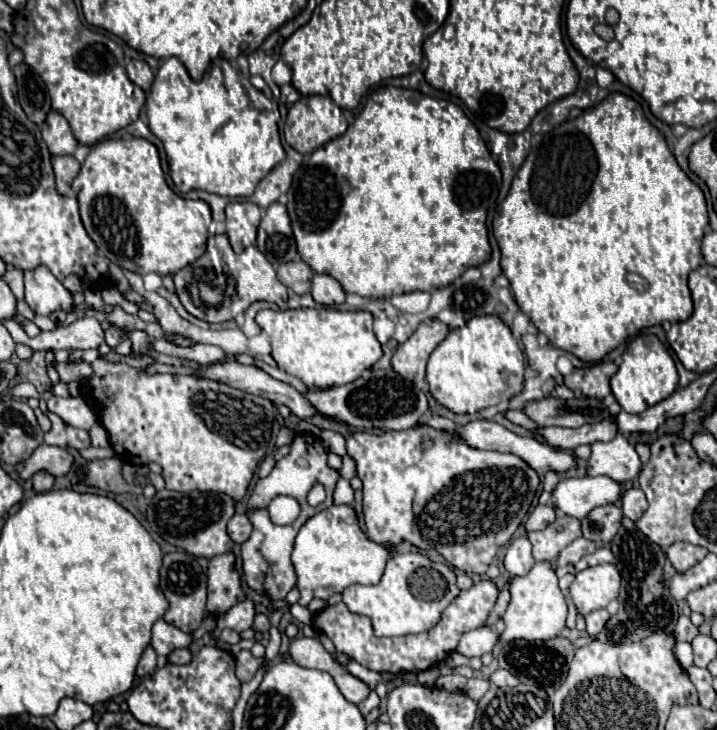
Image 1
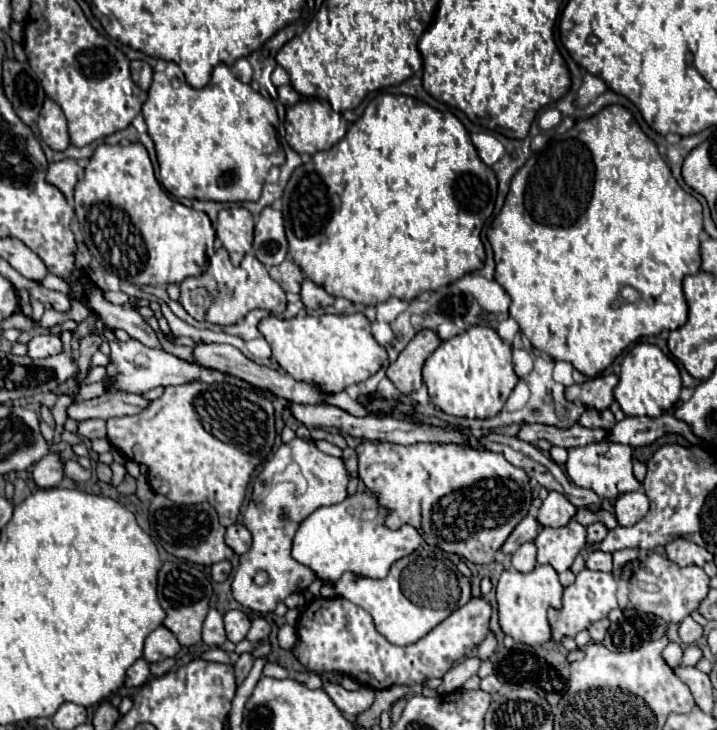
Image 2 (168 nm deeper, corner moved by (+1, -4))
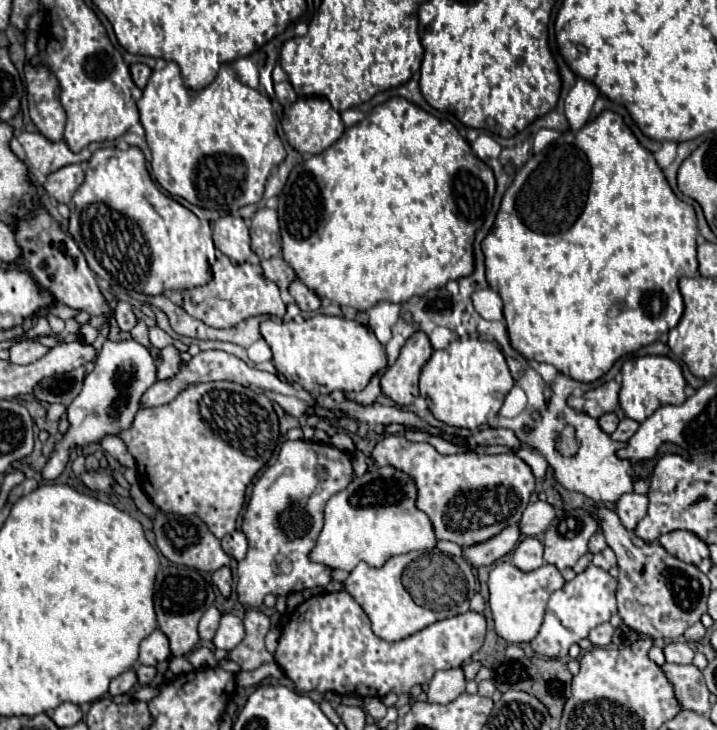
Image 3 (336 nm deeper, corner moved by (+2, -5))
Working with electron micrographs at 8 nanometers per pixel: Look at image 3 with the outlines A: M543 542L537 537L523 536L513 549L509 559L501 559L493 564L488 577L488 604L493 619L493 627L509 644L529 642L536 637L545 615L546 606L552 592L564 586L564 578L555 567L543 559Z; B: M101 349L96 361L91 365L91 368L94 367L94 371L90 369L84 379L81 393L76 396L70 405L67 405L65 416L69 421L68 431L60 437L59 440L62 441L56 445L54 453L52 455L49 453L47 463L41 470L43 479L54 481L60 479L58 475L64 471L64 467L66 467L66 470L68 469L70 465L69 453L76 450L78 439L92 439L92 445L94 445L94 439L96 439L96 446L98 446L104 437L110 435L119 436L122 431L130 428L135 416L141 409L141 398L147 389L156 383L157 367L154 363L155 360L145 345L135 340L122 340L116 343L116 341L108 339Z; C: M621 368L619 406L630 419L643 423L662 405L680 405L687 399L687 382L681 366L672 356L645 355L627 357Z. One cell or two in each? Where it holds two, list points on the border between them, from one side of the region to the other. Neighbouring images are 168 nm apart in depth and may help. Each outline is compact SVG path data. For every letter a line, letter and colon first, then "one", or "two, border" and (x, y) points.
A: two, border (509, 558), (513, 564), (525, 572), (545, 563)
B: one
C: one

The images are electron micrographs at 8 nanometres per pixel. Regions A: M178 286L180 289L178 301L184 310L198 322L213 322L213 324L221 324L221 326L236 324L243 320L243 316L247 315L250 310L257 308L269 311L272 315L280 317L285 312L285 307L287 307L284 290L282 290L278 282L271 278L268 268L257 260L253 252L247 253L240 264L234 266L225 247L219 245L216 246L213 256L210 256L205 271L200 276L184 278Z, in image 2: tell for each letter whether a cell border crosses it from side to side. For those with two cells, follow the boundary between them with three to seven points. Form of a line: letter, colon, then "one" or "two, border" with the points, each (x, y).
A: one

